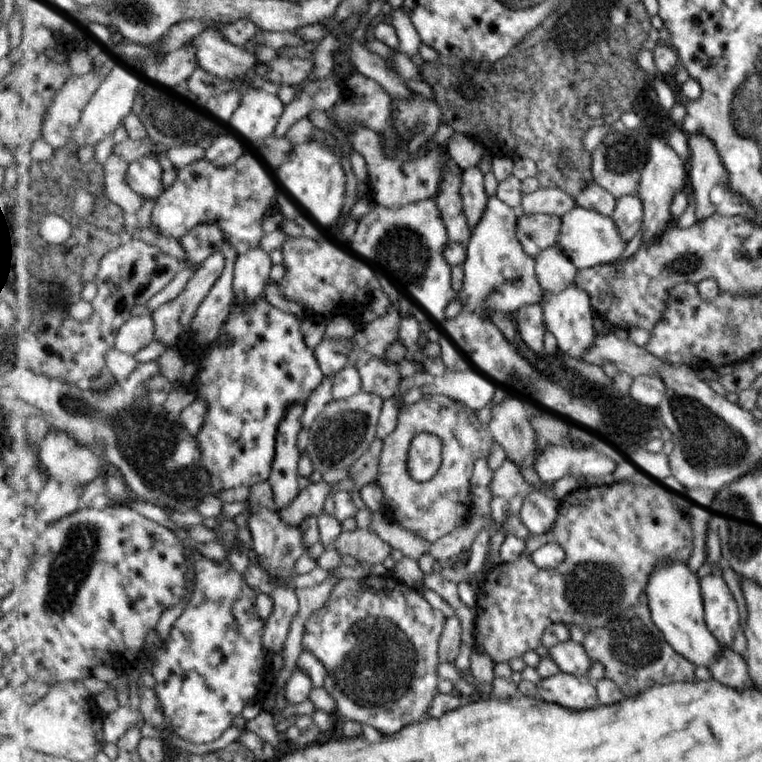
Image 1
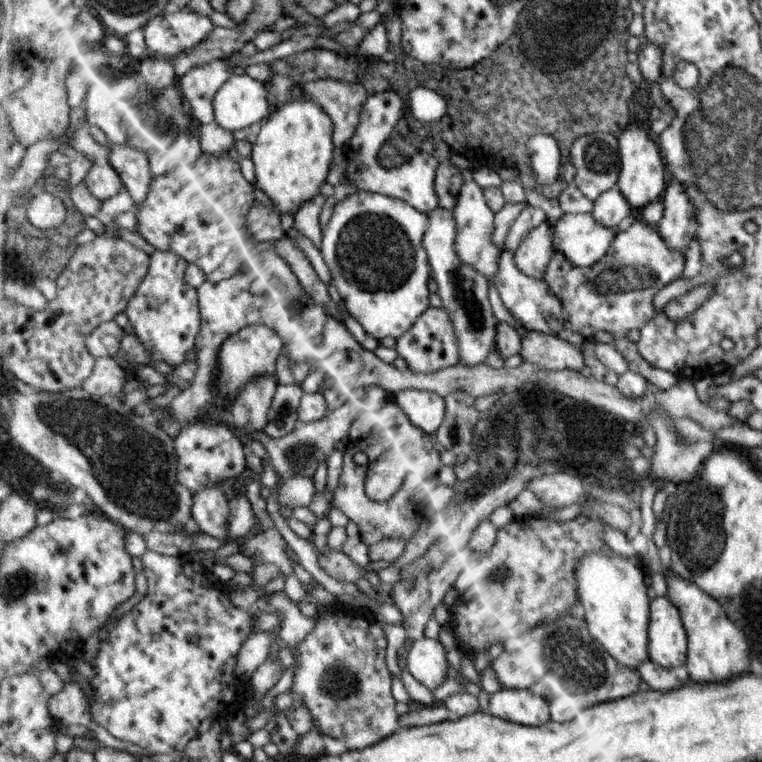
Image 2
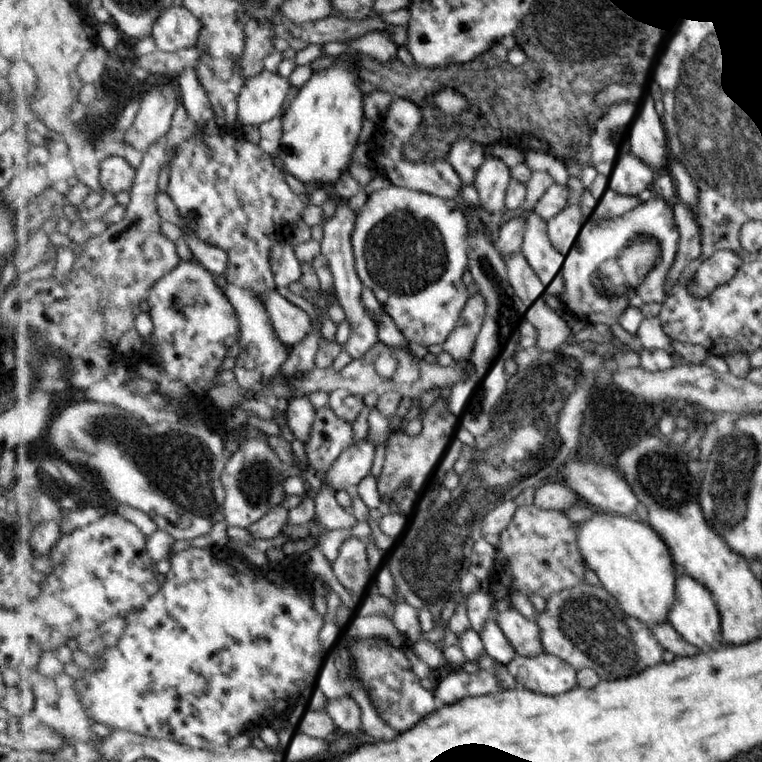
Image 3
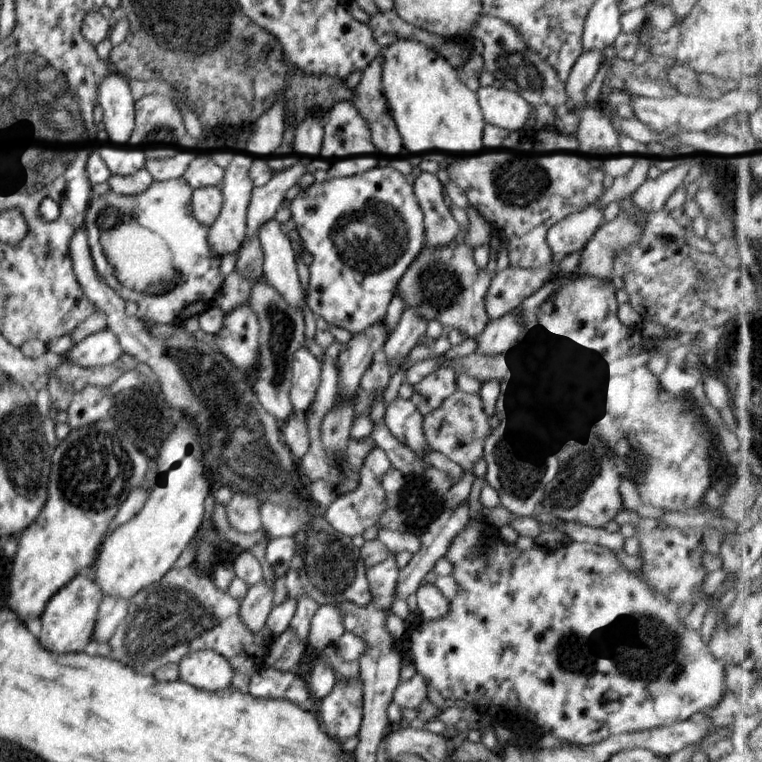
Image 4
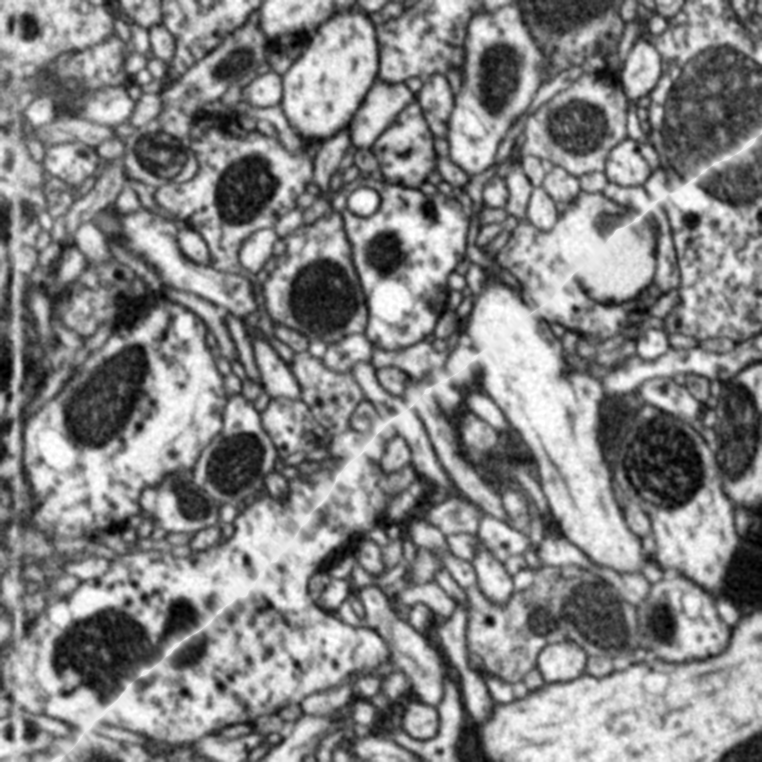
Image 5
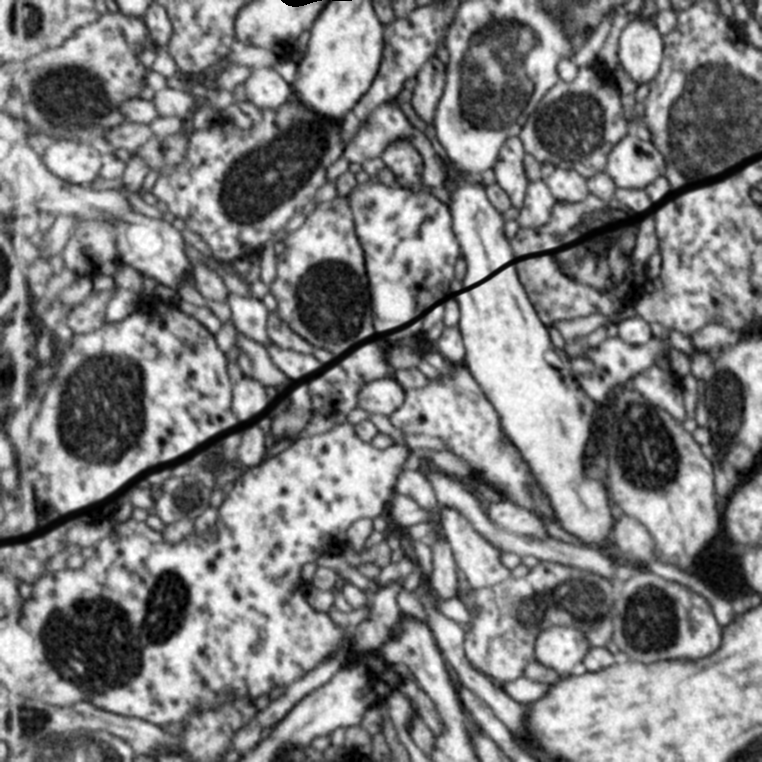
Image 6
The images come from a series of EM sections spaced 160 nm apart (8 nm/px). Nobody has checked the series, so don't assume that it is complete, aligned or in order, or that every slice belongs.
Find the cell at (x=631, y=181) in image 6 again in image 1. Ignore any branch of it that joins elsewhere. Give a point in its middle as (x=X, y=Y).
(x=629, y=215)

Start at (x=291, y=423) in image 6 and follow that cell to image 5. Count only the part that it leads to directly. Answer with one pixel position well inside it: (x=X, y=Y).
(x=278, y=379)

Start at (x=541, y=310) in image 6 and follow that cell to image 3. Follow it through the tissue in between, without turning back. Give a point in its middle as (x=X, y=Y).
(x=612, y=265)

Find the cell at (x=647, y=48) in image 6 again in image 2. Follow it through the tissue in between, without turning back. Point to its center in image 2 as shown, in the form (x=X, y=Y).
(x=642, y=181)

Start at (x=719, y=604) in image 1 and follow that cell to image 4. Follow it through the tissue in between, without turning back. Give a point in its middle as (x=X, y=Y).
(x=67, y=622)

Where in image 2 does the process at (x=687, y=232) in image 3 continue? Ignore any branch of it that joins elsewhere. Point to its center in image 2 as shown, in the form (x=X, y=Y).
(x=677, y=227)

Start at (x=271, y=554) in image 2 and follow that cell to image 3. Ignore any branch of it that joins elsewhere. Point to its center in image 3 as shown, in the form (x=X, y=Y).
(x=330, y=515)

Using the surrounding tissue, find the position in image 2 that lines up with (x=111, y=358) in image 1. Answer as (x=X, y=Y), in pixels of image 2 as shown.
(x=84, y=364)

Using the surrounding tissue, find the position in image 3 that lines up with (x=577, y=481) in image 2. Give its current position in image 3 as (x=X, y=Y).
(x=605, y=463)

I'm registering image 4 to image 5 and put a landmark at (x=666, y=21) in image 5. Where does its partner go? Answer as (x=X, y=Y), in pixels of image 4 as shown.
(x=92, y=32)

